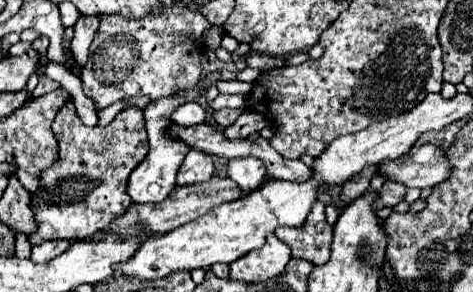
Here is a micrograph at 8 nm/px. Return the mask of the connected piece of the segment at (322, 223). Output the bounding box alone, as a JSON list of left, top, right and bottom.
[276,204,332,266]

